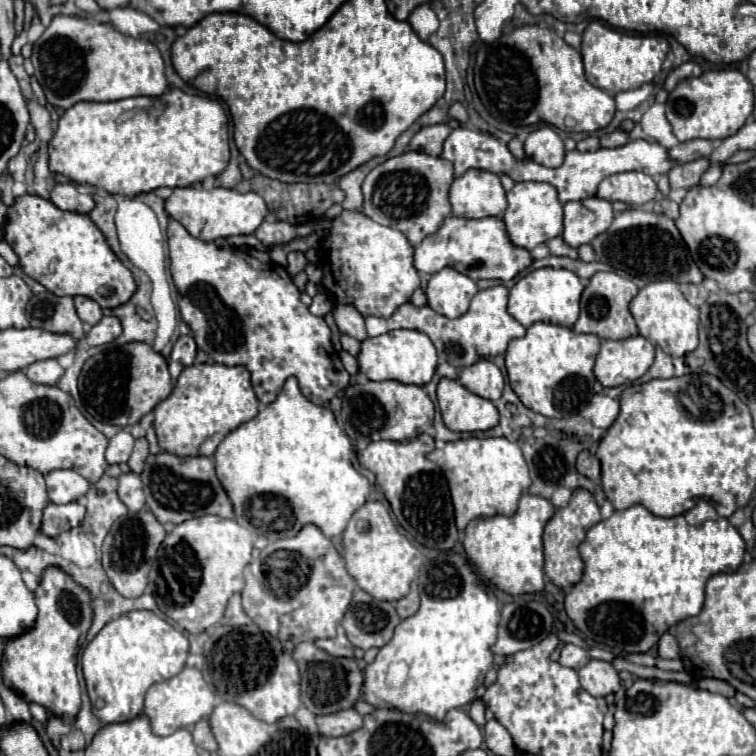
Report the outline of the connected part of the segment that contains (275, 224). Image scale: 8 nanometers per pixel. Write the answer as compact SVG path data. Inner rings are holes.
M267 214L263 224L255 230L255 236L265 246L275 246L275 244L285 244L285 242L293 240L297 234L295 234L295 226L291 226L287 222L279 222L273 214Z

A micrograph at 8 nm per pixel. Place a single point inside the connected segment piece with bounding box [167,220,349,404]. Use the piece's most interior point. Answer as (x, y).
(242, 311)

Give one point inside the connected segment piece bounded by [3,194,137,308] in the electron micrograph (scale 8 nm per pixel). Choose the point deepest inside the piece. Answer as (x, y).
(64, 251)

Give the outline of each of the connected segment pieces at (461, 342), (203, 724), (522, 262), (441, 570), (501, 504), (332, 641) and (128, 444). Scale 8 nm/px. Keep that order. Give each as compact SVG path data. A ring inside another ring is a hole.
M493 286L493 288L487 288L487 290L479 290L471 298L469 310L455 320L437 314L427 304L425 306L413 306L411 302L405 302L389 318L367 316L365 318L367 334L369 336L379 336L379 334L385 334L385 332L397 330L397 328L419 330L419 332L425 332L431 338L431 342L437 348L437 356L439 356L441 362L447 362L455 368L471 366L479 358L505 354L507 344L513 338L525 336L525 328L513 316L509 316L509 312L507 312L507 296L509 296L509 290L505 286Z
M201 720L193 726L193 740L201 750L211 750L211 752L217 750L217 742L213 738L213 732L207 720Z
M449 216L435 234L427 236L421 244L415 246L415 268L421 274L435 274L445 266L451 266L473 280L481 280L481 278L511 280L521 270L531 266L531 262L533 258L527 248L519 248L511 244L505 230L505 222L499 216L489 216L479 220Z
M437 552L431 560L423 564L417 576L421 606L419 610L401 620L393 632L393 638L379 648L377 658L365 666L365 682L363 682L363 700L375 708L397 708L409 714L427 714L433 720L443 720L445 714L453 708L461 708L475 698L477 686L483 682L485 674L493 666L493 652L491 646L497 638L497 624L499 624L499 602L495 594L481 586L479 576L469 566L467 558L455 552ZM403 660L409 666L407 680L401 688L389 688L385 684L387 668L391 662Z
M461 438L447 442L443 452L435 450L427 458L437 462L447 478L459 530L465 530L471 520L481 516L511 516L517 508L519 496L531 486L529 468L521 448L507 438Z
M339 626L337 630L337 636L335 638L329 638L329 640L315 640L315 644L319 648L323 648L325 652L329 652L331 656L345 656L345 658L351 658L353 656L353 644L347 640L343 628Z
M121 430L117 436L109 440L109 448L105 452L105 458L109 464L121 464L127 462L133 450L133 436L127 430Z

